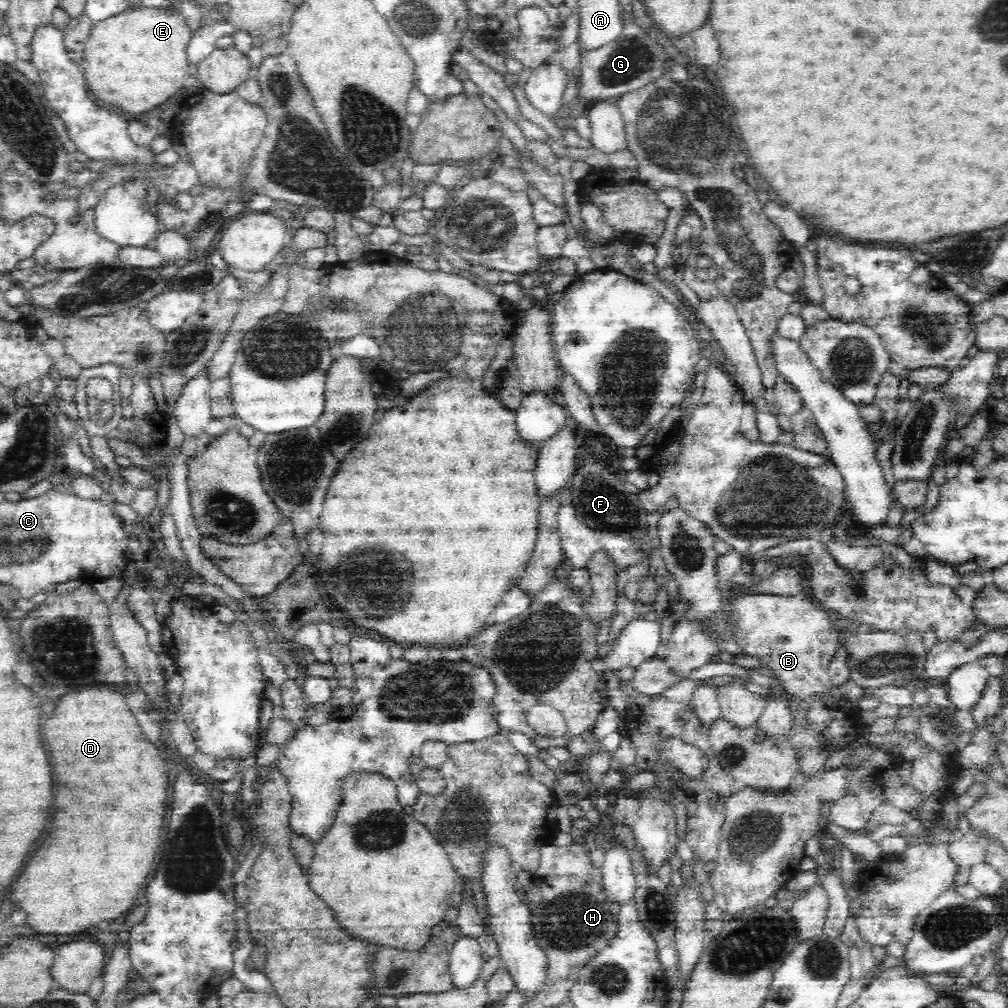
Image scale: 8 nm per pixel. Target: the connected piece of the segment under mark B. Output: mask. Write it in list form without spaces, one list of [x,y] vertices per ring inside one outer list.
[[[798,591],[796,594],[753,594],[738,597],[734,610],[730,610],[730,615],[738,618],[738,638],[739,644],[746,655],[758,658],[761,662],[761,671],[774,678],[778,691],[782,694],[788,713],[790,713],[790,727],[786,738],[797,753],[802,758],[806,752],[821,750],[823,752],[835,752],[849,744],[854,744],[860,734],[864,732],[862,722],[862,711],[858,703],[850,702],[832,694],[838,690],[841,684],[835,680],[831,673],[831,666],[834,664],[835,654],[842,648],[842,638],[838,634],[838,629],[834,628],[830,614],[826,608],[818,601],[818,598]]]

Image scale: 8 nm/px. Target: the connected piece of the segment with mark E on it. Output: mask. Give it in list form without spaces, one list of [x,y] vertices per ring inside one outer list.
[[[140,6],[128,8],[113,17],[98,21],[92,27],[85,40],[85,48],[81,58],[81,72],[87,86],[92,91],[94,102],[102,103],[111,112],[122,112],[127,118],[144,119],[148,110],[170,100],[178,90],[183,89],[189,76],[187,74],[186,44],[190,42],[193,32],[184,24],[184,17],[174,6],[168,9]]]

